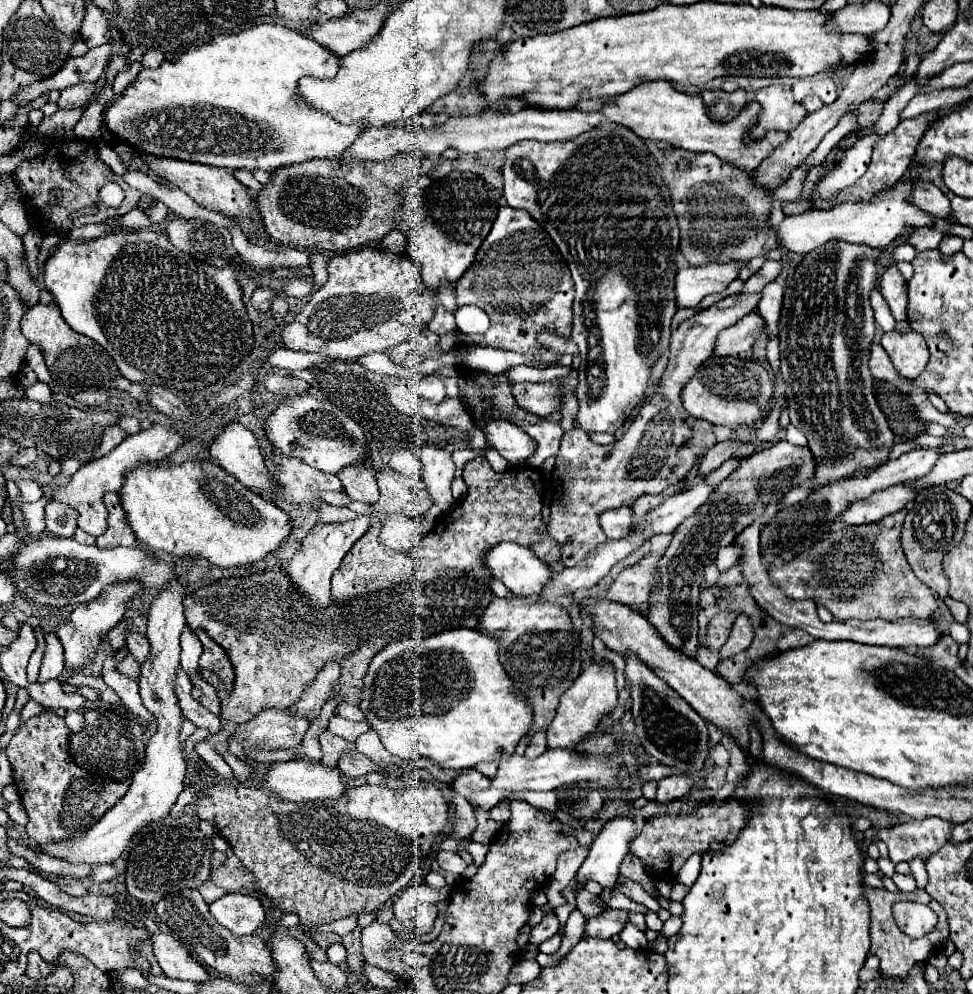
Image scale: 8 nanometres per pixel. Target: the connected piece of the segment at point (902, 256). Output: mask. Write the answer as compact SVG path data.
M904 243L904 245L898 245L898 247L894 249L892 257L894 257L896 261L912 261L912 259L916 257L916 253L918 253L918 251L916 251L912 245Z

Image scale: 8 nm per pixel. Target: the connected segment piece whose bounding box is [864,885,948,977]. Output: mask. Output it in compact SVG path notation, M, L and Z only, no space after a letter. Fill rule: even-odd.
M864 885L864 895L870 903L870 939L872 939L872 945L870 945L870 955L876 955L880 959L880 975L882 977L904 977L908 975L908 971L916 965L916 963L926 963L930 955L934 953L940 953L942 951L942 943L948 939L948 921L946 921L946 911L936 903L932 901L932 897L928 895L926 889L916 889L912 893L904 893L904 891L896 891L896 893L890 893L888 889L884 887L868 887ZM898 899L914 899L918 903L924 903L928 905L936 915L938 915L938 923L934 927L934 931L930 931L930 935L924 935L920 939L910 939L906 933L902 933L898 929L898 925L894 923L894 917L892 917L892 903L898 901Z

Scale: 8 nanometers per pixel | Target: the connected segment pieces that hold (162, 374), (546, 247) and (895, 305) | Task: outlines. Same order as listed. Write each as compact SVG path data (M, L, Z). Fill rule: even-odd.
M116 231L100 239L64 241L46 259L42 279L60 307L64 321L78 333L100 343L116 361L120 373L132 383L166 385L194 391L224 379L252 349L252 321L242 303L236 277L248 267L236 263L216 269L198 265L194 257L178 251L164 231Z
M500 207L498 217L490 229L490 235L484 239L472 267L468 273L456 283L456 303L462 305L478 305L490 317L490 329L484 335L472 335L468 345L490 345L506 351L518 351L530 359L540 359L550 365L560 359L560 355L540 349L536 343L536 333L540 329L558 331L564 337L570 337L572 329L572 301L574 301L574 283L570 279L568 265L560 255L558 247L550 239L550 235L528 215L528 211Z
M890 265L880 275L880 291L890 305L894 319L904 321L906 319L906 281L894 265Z

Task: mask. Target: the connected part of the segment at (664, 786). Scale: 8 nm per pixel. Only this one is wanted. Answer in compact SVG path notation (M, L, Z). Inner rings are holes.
M688 773L664 777L664 779L658 783L656 799L658 799L658 801L672 801L672 799L684 797L694 783L696 783L694 775L688 775Z

